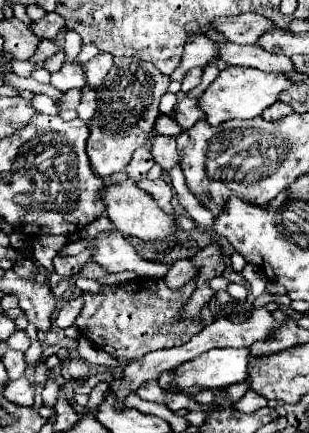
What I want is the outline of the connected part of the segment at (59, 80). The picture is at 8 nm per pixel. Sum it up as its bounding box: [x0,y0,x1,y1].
[51,64,85,92]

